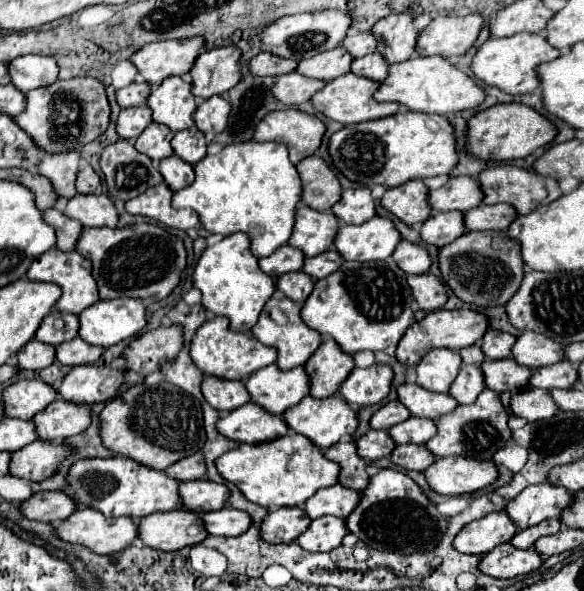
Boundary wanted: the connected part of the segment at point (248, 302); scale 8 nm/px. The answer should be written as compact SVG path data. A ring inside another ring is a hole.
M230 234L218 244L206 248L192 272L192 286L202 292L202 306L206 312L230 320L230 330L248 332L258 322L258 316L274 294L274 280L258 268L258 258L250 252L246 234Z

